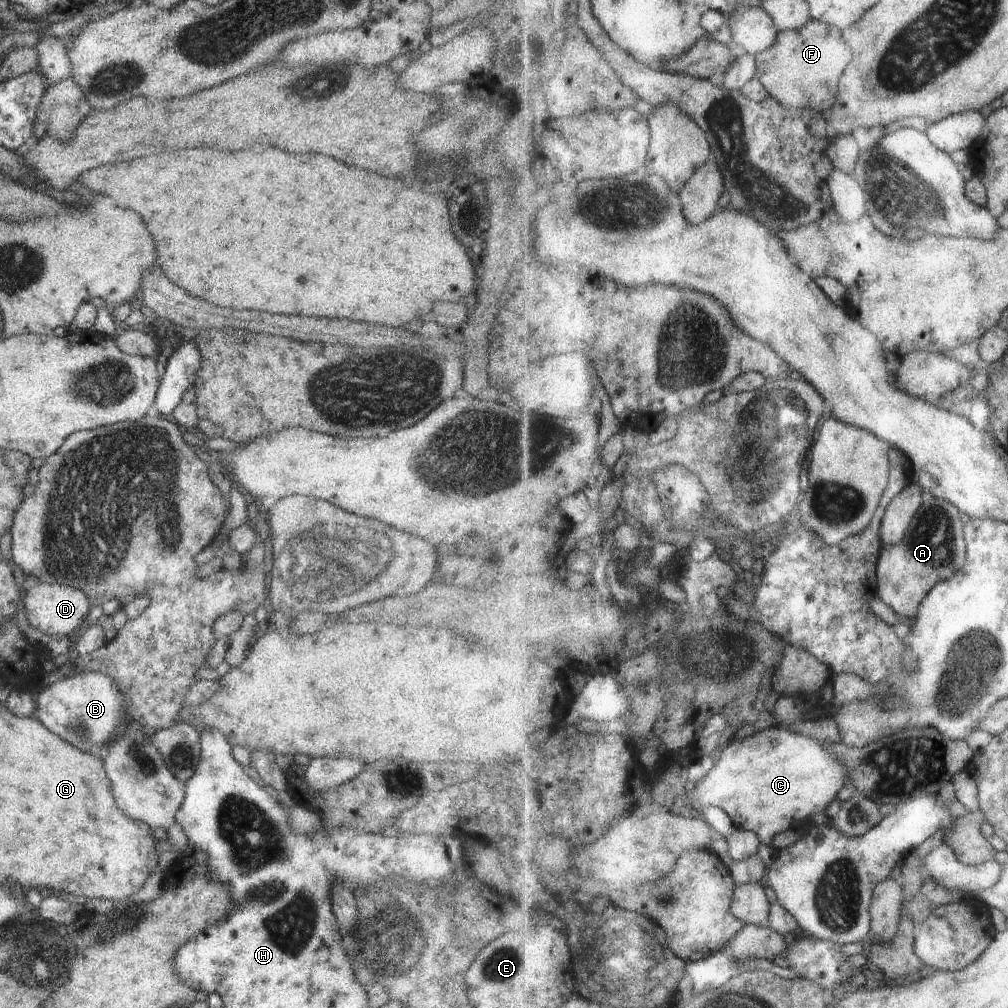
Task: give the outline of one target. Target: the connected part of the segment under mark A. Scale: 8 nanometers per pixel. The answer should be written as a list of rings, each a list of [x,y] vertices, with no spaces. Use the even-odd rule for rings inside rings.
[[[925,492],[924,506],[918,510],[912,522],[912,528],[906,534],[906,540],[898,546],[889,545],[882,549],[877,570],[879,596],[900,616],[916,619],[922,601],[937,588],[937,585],[954,576],[964,566],[966,540],[964,540],[962,514],[954,503]],[[948,538],[950,538],[950,544],[948,544]]]

